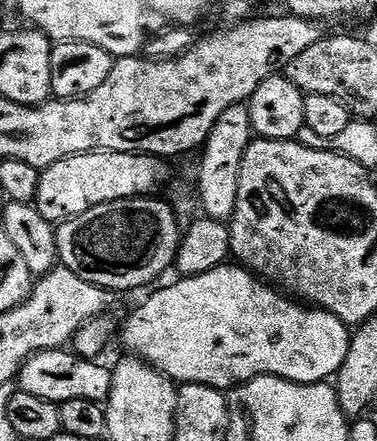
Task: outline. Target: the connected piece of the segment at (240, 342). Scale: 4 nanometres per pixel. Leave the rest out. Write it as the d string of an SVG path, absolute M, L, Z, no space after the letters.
M224 266L217 270L209 270L205 274L179 278L176 279L176 284L171 284L168 288L163 288L160 292L153 293L124 324L121 324L121 340L123 336L124 346L131 351L128 353L132 357L146 360L151 367L176 382L204 384L205 386L213 386L214 388L224 390L230 390L240 384L245 384L248 380L258 376L279 376L282 380L288 380L294 384L322 384L330 381L345 362L345 354L349 354L352 329L348 325L343 324L341 318L337 318L332 312L326 312L323 308L308 306L288 298L284 293L272 287L272 285L260 280L254 272L249 272L242 266L231 267Z

